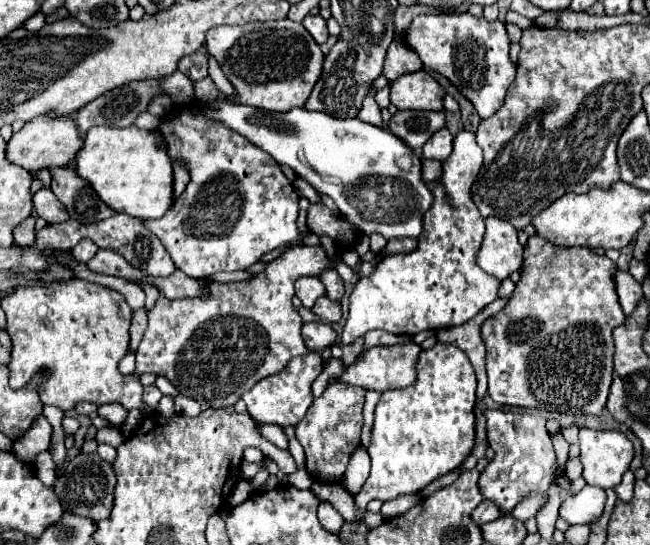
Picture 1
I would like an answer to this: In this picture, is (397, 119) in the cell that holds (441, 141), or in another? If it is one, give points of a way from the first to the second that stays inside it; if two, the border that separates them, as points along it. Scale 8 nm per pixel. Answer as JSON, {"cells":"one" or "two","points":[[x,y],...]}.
{"cells":"two","points":[[421,151],[423,145],[425,145],[425,143],[427,143],[427,141],[429,141],[429,139],[431,139],[431,137],[437,131],[446,128]]}

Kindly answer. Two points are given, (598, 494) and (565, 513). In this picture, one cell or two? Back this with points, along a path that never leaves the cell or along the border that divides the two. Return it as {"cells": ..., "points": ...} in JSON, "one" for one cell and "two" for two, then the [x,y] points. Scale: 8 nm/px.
{"cells":"one","points":[[583,506]]}

